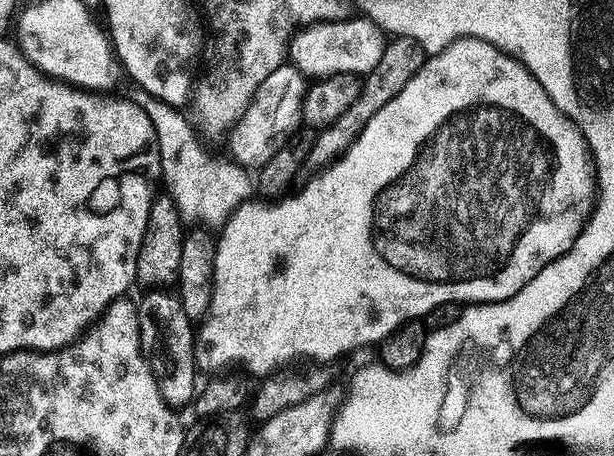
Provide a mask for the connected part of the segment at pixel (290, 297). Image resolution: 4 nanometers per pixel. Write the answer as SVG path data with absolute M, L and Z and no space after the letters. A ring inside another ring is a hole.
M460 37L454 43L445 44L439 55L429 56L412 81L370 119L357 142L321 175L311 179L314 180L299 195L291 194L279 203L242 203L217 232L210 311L196 331L196 363L203 372L218 373L239 363L247 367L242 369L251 376L266 377L298 361L293 359L301 355L310 359L306 361L326 365L329 359L338 359L365 343L381 344L398 328L421 320L426 317L422 315L437 307L446 307L449 303L499 303L510 299L520 293L540 269L562 258L577 239L583 238L582 231L591 222L596 207L596 163L581 128L556 106L548 93L544 93L544 85L536 81L524 63L481 37Z

